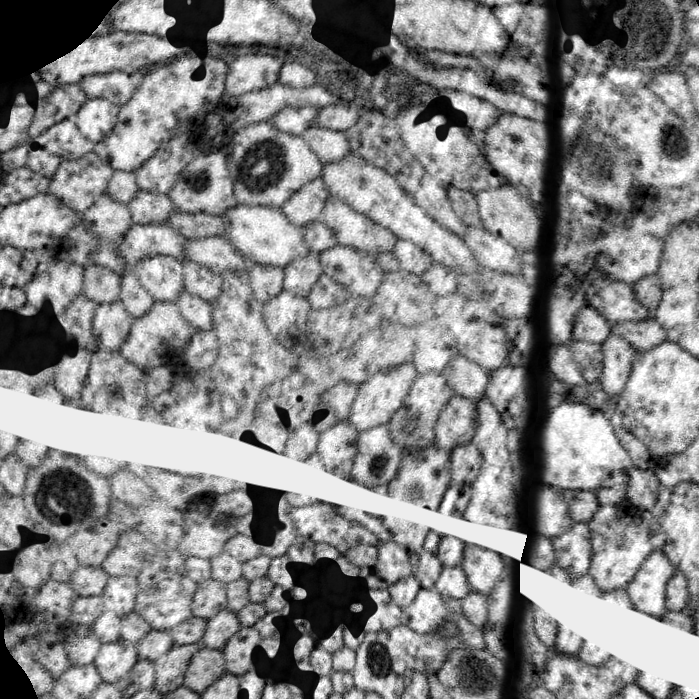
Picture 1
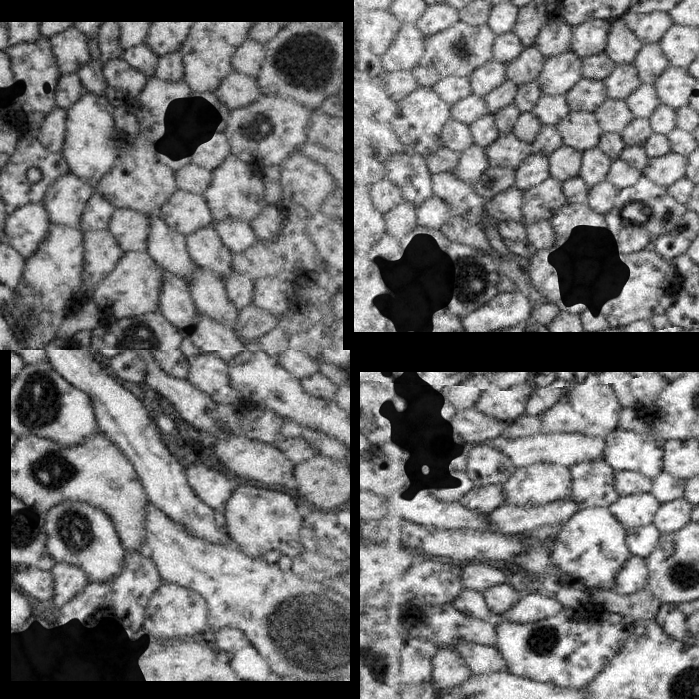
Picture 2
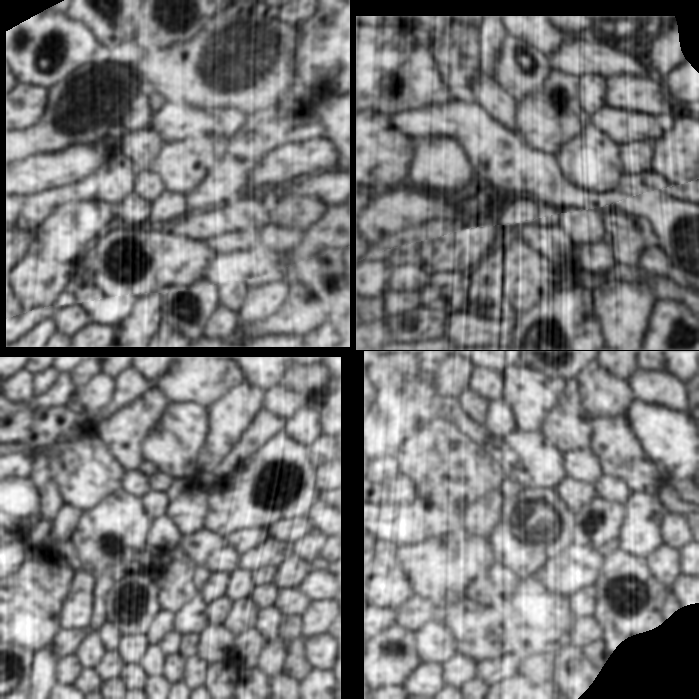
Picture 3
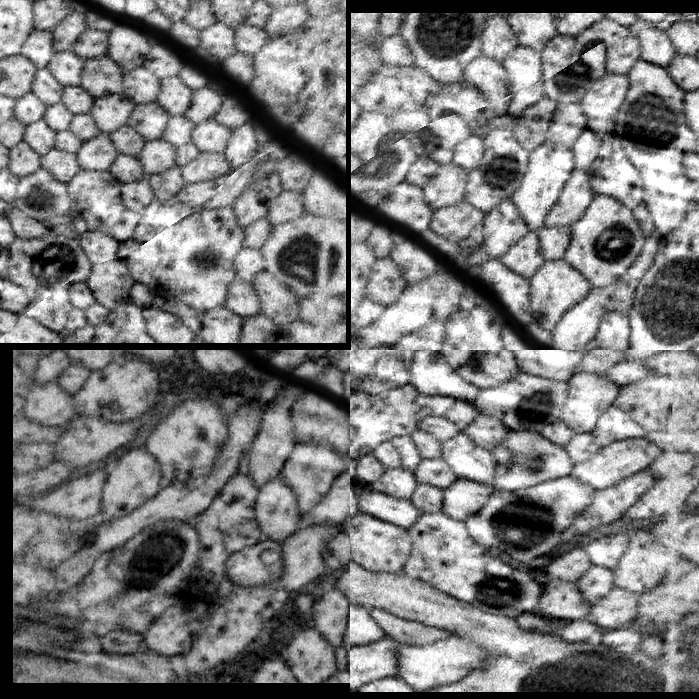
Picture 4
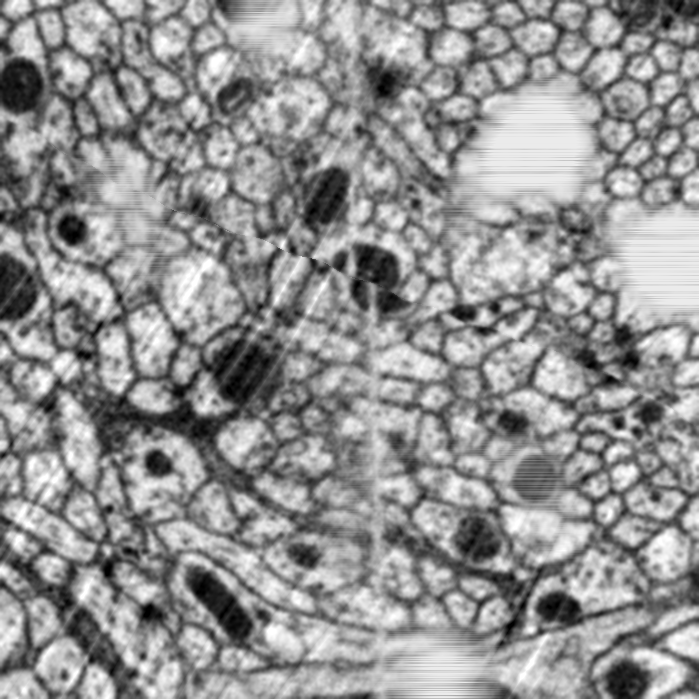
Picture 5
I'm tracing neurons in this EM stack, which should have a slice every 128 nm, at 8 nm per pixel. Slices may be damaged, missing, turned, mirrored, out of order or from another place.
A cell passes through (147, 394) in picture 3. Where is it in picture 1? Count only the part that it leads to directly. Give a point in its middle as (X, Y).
(493, 508)

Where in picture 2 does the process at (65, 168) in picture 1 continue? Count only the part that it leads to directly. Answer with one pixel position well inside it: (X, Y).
(64, 200)

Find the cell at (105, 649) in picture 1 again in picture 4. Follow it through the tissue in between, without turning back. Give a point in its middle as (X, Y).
(169, 0)

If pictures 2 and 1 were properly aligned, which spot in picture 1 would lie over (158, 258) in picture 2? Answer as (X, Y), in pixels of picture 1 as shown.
(189, 233)

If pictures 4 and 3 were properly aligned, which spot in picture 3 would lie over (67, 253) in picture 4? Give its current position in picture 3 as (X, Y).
(127, 549)

